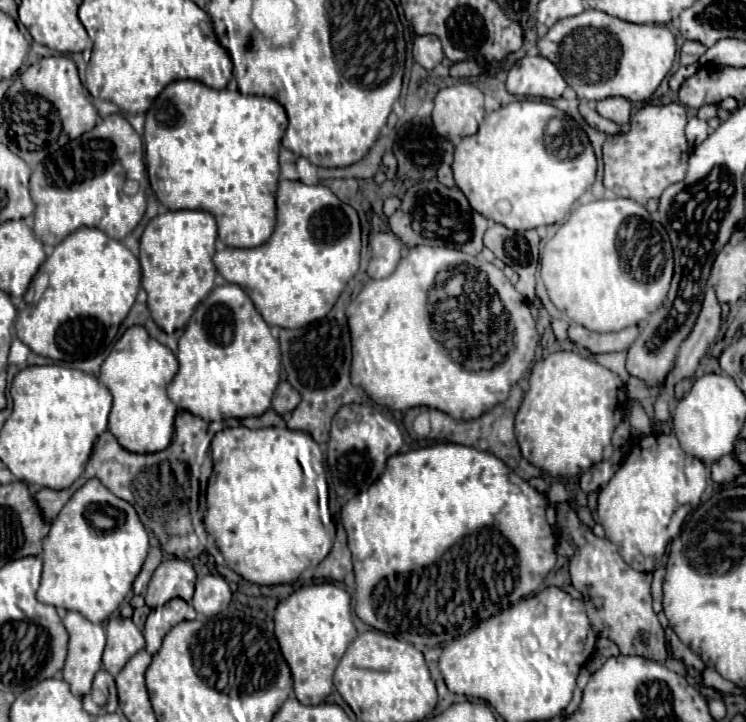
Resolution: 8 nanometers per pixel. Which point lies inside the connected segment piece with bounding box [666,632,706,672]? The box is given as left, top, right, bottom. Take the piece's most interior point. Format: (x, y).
(681, 651)

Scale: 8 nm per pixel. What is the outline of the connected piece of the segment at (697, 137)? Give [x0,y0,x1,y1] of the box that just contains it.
[686,118,708,146]

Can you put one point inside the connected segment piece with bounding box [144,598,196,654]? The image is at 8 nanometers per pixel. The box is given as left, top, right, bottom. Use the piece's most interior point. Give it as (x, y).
(161, 620)

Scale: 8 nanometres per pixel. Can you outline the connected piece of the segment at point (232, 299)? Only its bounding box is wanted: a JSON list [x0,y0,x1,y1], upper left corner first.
[168,284,280,422]

